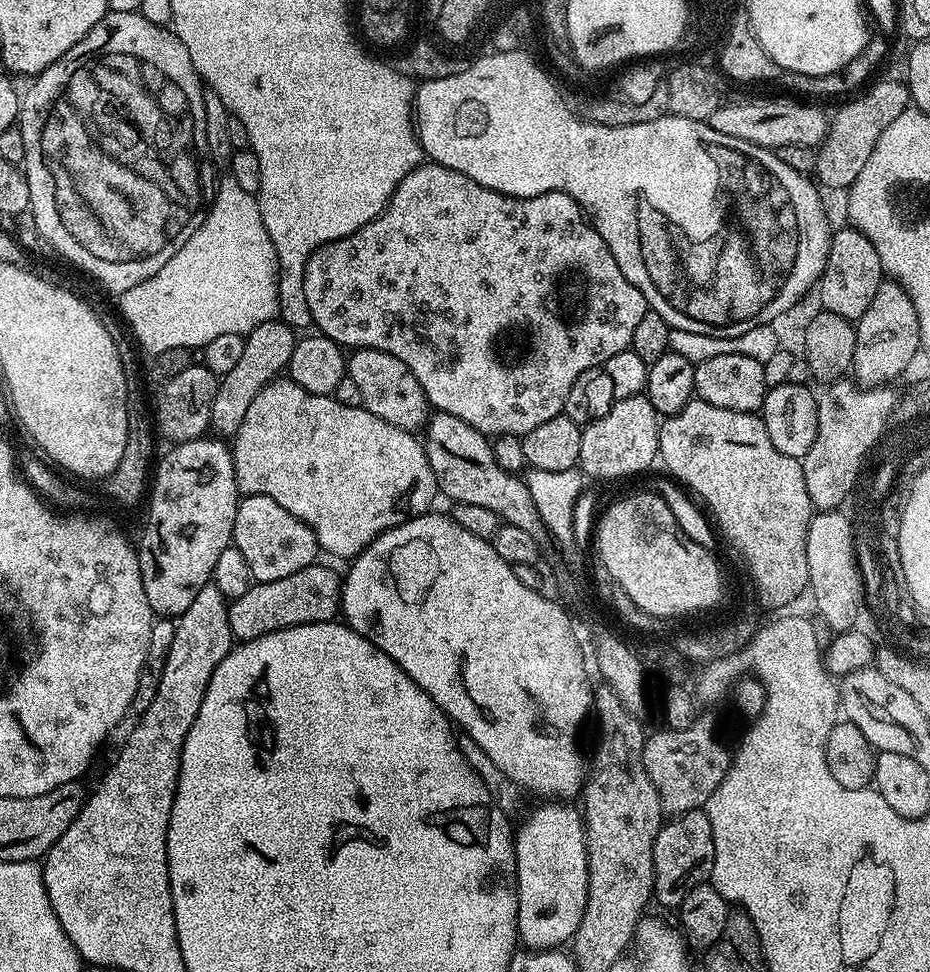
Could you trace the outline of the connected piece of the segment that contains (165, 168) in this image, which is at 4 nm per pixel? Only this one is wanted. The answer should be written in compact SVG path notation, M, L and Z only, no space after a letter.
M111 10L98 22L98 26L94 26L94 30L90 30L90 34L86 34L86 38L82 38L82 42L70 46L70 50L66 50L66 54L62 54L58 62L38 73L29 84L32 85L29 86L28 93L23 93L20 102L18 126L22 130L22 142L26 142L22 171L30 188L28 207L36 229L46 238L53 253L61 252L70 263L85 268L106 291L124 293L158 273L174 257L176 251L186 246L190 234L194 234L194 230L202 226L212 197L216 194L218 176L212 173L214 165L206 146L205 85L194 70L194 62L190 62L186 46L182 46L171 27L146 22L146 18L142 18L139 11Z

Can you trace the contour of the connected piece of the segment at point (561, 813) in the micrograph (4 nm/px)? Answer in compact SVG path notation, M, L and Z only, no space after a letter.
M560 802L543 805L521 828L514 832L516 841L516 893L518 918L516 935L528 950L556 950L567 945L582 922L588 897L588 851L584 845L584 821L581 813Z

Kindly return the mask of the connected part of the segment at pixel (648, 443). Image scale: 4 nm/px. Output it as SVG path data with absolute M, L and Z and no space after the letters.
M641 394L616 400L610 406L610 414L606 418L598 418L593 424L585 424L582 428L582 450L580 451L579 469L585 477L597 476L600 480L616 480L619 476L632 476L635 472L644 472L658 460L660 451L661 417L657 416L654 406L647 395Z

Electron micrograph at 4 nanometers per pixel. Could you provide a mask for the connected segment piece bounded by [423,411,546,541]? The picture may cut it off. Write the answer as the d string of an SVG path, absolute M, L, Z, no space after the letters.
M437 411L431 413L426 425L427 432L428 440L423 441L424 452L428 455L430 470L434 470L436 487L441 497L449 496L456 504L486 506L486 510L494 510L496 517L503 523L526 530L526 534L535 540L545 539L546 529L542 518L538 518L530 490L526 490L523 479L517 473L507 472L498 466L489 437L474 430L474 426L462 422L462 418Z

